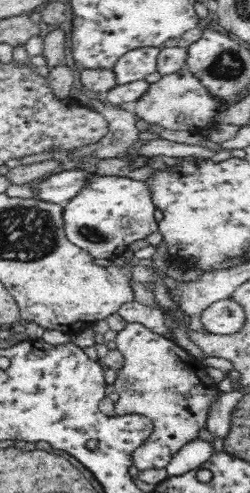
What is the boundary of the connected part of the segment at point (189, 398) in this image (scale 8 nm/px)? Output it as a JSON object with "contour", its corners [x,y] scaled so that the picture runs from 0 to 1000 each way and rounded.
{"contour":[[[508,653],[500,665],[468,673],[456,690],[472,714],[496,722],[496,738],[472,748],[452,777],[456,791],[472,797],[472,811],[456,817],[456,840],[584,844],[600,848],[616,866],[608,880],[568,897],[568,905],[540,909],[528,923],[532,945],[552,955],[660,949],[736,901],[792,888],[804,868],[828,868],[824,850],[840,819],[852,817],[856,801],[880,793],[868,775],[840,767],[820,742],[784,724],[676,686],[608,673],[572,657]]]}

